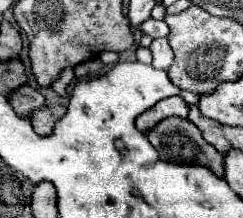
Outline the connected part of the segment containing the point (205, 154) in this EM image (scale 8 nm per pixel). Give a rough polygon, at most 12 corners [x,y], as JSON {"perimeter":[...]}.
{"perimeter":[[187,118],[145,132],[159,158],[223,176],[223,154]]}

